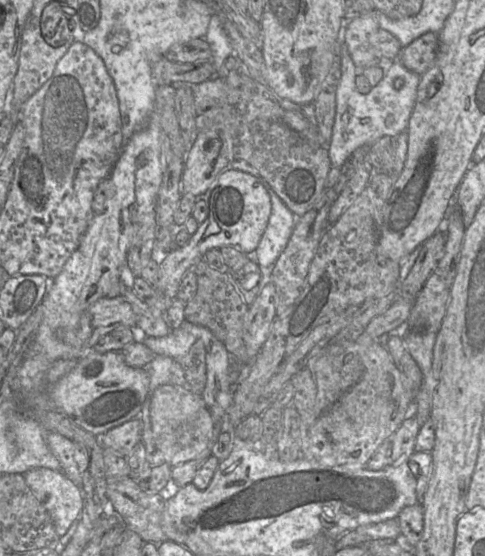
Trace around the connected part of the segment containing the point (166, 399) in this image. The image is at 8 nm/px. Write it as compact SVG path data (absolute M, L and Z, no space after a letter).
M168 383L152 394L151 427L157 449L173 467L198 458L210 446L214 420L201 394Z

